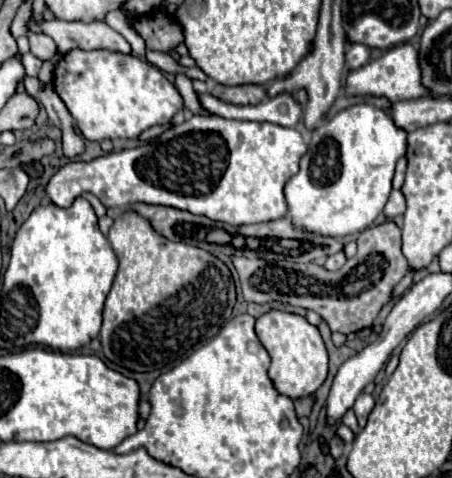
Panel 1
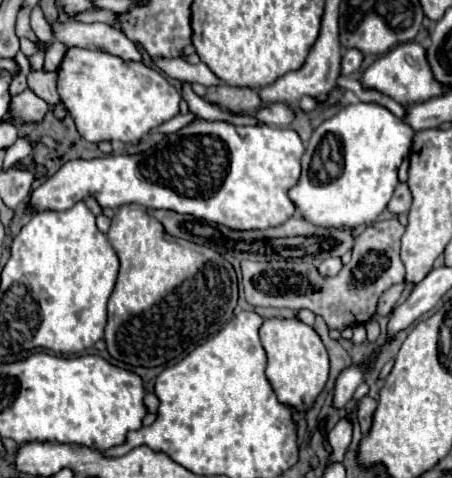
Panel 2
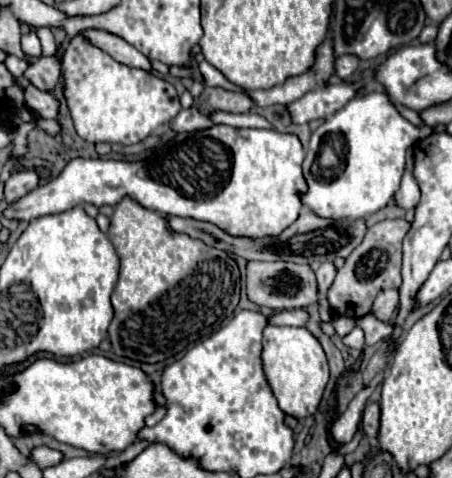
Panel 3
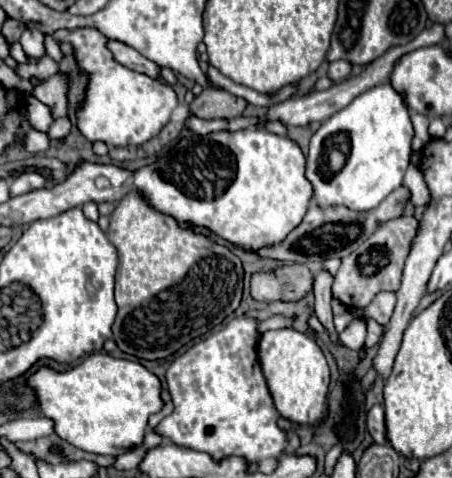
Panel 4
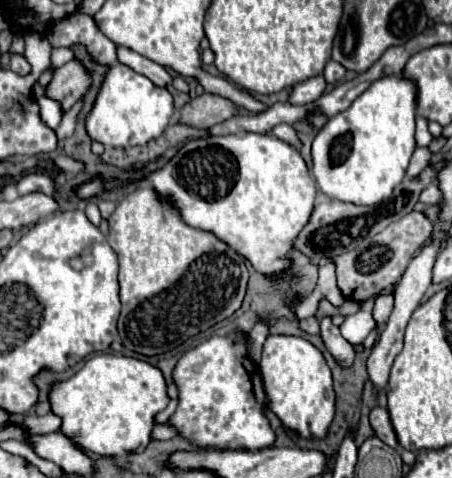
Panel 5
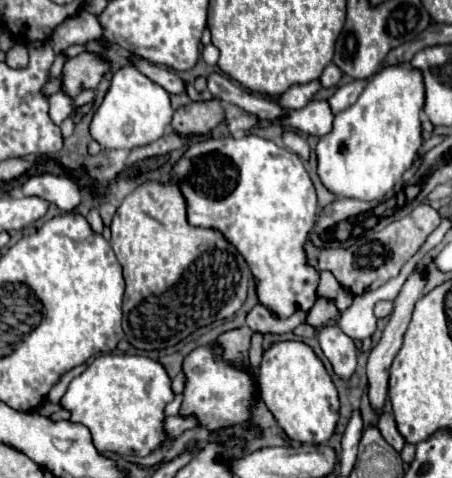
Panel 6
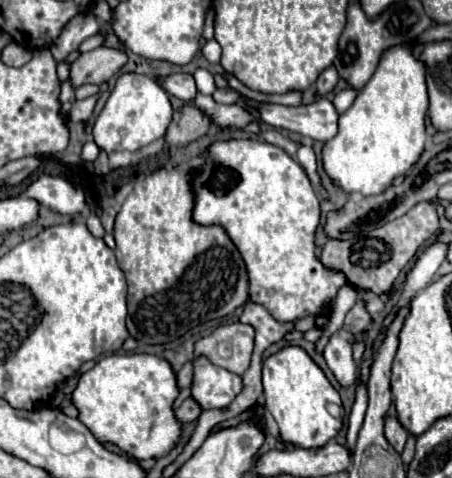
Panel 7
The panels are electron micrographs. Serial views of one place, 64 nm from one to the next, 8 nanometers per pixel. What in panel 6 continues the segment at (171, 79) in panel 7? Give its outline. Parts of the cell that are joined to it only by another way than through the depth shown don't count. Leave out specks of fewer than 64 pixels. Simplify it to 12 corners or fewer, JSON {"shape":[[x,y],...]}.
{"shape":[[140,60],[136,68],[168,94],[186,94],[186,80],[176,72]]}

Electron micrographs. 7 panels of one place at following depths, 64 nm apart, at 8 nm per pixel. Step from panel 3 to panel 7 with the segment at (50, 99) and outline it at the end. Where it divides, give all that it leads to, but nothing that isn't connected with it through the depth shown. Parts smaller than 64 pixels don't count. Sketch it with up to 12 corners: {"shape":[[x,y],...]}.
{"shape":[[100,46],[72,62],[74,86],[104,84],[126,62],[124,50]]}

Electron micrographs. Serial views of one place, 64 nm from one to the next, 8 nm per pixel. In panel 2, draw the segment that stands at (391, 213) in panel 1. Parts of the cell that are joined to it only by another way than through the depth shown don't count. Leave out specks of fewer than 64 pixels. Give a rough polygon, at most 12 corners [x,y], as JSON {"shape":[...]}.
{"shape":[[408,182],[396,186],[388,210],[402,214],[410,210],[412,192]]}

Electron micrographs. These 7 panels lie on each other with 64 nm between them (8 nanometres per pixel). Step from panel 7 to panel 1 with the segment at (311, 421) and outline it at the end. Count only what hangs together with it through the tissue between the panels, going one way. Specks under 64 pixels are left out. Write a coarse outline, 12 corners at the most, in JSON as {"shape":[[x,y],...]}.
{"shape":[[272,310],[256,334],[282,396],[312,396],[328,352],[304,316]]}

